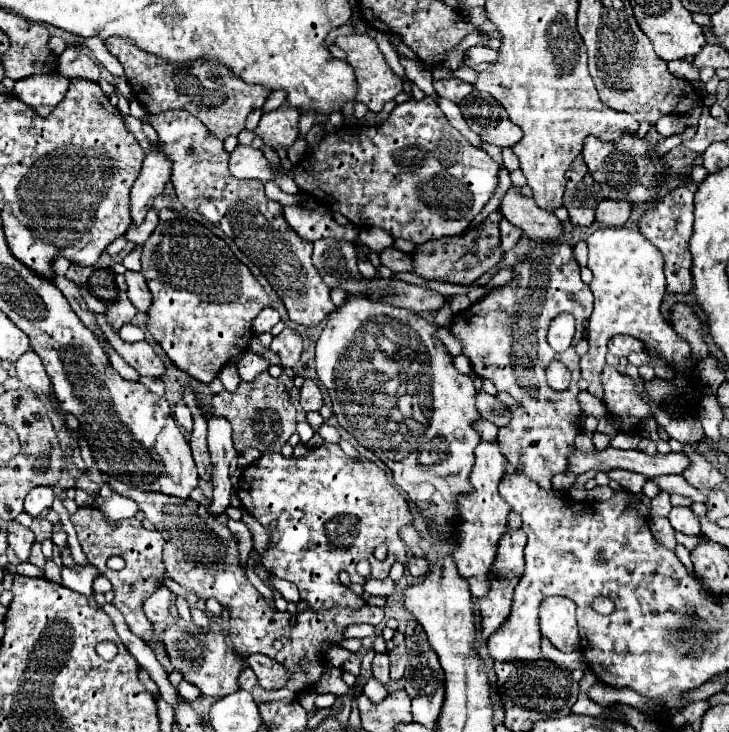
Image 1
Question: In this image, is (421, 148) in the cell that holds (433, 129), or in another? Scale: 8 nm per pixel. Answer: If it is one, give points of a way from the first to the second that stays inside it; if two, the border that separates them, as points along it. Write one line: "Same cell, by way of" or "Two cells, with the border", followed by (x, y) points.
Same cell, by way of (435, 143)

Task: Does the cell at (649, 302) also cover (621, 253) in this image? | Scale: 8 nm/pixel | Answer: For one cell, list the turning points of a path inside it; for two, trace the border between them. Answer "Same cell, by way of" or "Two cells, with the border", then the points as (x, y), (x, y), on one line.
Same cell, by way of (618, 271)

